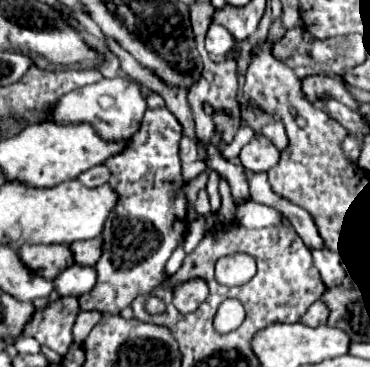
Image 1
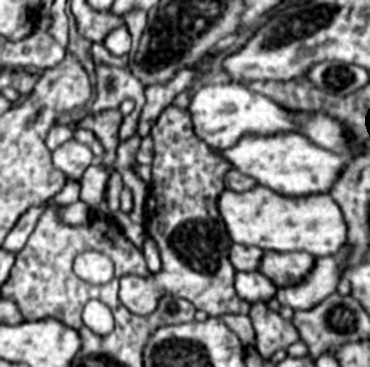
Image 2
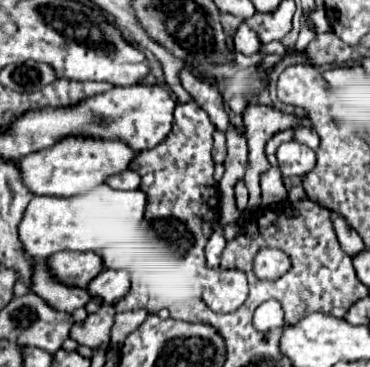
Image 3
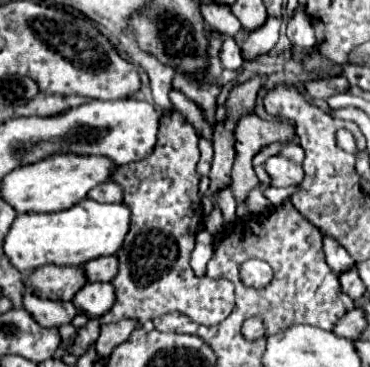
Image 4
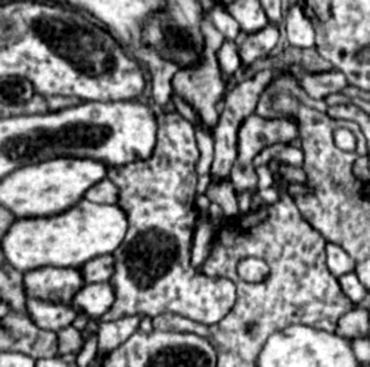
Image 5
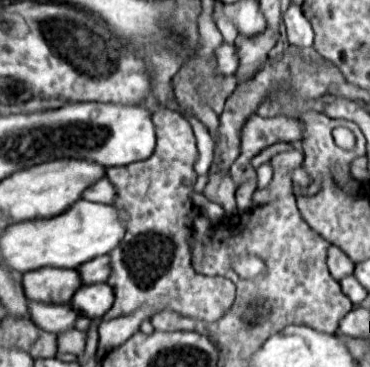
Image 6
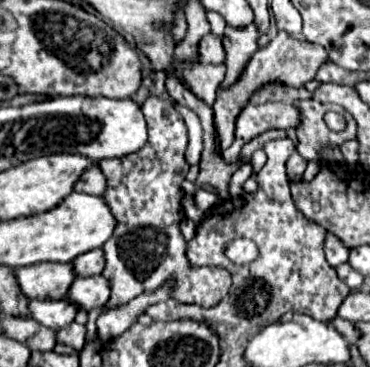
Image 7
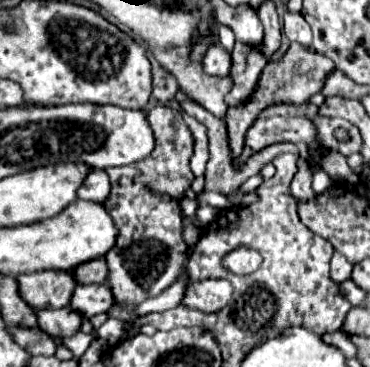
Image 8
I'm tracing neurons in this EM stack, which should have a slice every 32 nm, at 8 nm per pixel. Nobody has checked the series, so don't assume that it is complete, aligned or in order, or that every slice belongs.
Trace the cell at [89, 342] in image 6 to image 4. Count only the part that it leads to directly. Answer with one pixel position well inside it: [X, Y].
[85, 364]

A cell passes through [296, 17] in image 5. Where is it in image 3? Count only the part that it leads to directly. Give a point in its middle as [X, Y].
[319, 19]

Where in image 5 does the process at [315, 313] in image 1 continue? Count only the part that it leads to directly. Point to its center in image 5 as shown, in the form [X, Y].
[354, 326]

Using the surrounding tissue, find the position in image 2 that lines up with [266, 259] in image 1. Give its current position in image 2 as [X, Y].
[63, 259]

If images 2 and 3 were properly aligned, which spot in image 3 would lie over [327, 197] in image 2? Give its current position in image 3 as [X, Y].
[39, 195]

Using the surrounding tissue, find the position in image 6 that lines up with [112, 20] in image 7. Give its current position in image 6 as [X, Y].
[123, 28]

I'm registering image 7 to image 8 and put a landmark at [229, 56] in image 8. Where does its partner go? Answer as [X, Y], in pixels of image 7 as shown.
[219, 45]

